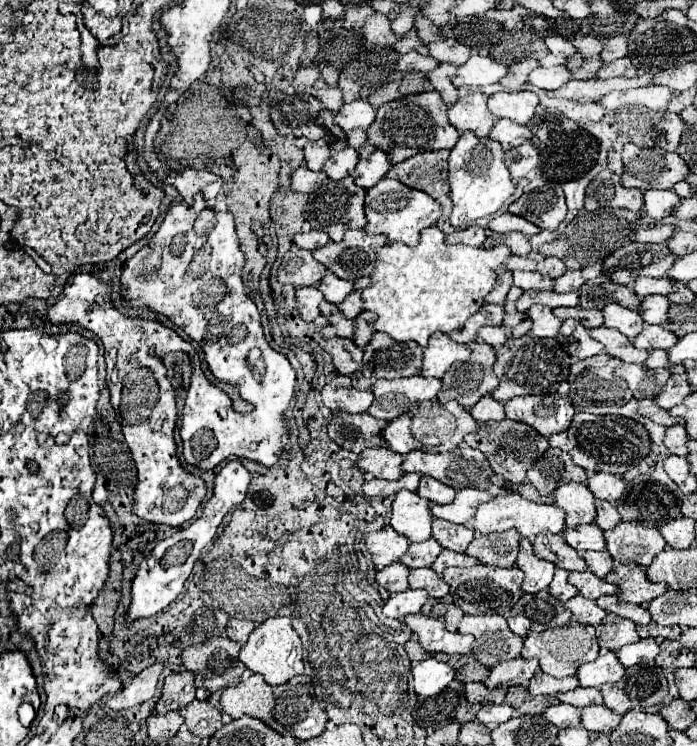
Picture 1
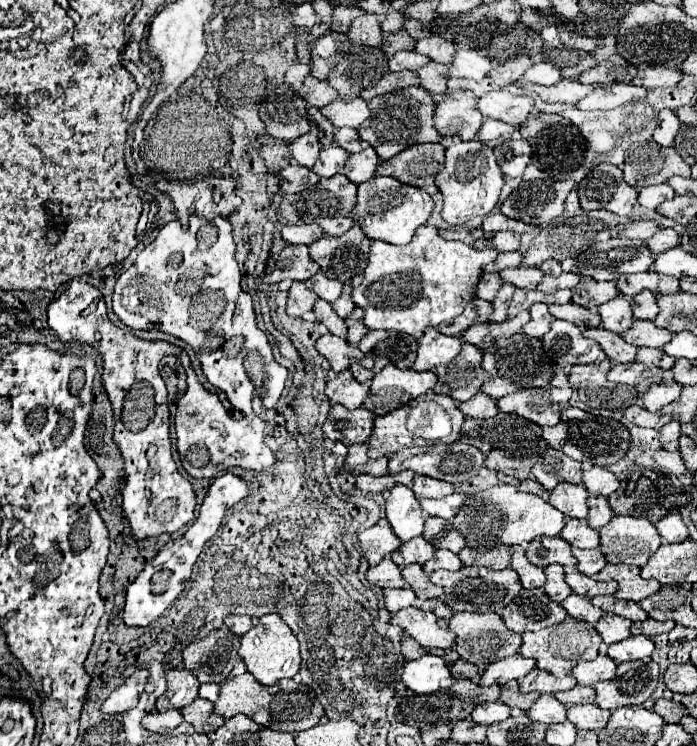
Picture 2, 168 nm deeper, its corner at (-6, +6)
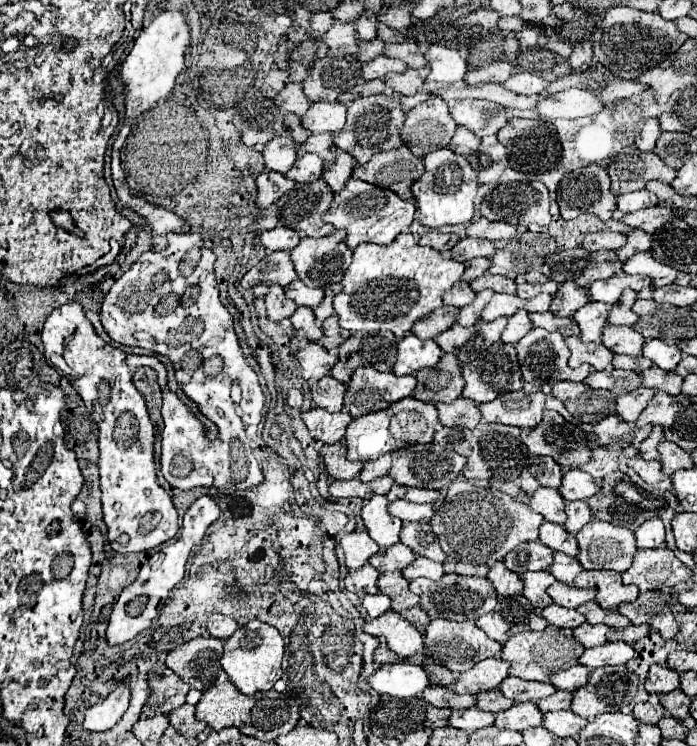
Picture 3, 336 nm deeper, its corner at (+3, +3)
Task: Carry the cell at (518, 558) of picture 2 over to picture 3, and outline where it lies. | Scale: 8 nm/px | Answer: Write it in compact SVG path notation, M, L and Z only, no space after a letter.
M494 562L486 574L486 578L494 584L496 594L500 596L514 596L522 592L522 580L518 574L504 568L504 562Z

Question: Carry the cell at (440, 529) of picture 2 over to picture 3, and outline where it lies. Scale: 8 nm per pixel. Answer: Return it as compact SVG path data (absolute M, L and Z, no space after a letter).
M404 522L400 532L400 542L406 544L416 556L426 556L434 562L444 562L444 552L438 544L438 538L426 522Z

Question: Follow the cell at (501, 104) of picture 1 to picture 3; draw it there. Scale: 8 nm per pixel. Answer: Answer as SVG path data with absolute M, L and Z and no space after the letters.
M458 100L450 108L450 116L458 126L468 128L478 138L498 134L506 126L504 108L488 100Z

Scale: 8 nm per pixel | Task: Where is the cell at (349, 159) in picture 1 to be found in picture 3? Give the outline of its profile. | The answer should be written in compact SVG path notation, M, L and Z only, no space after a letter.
M318 154L298 156L294 166L284 174L294 182L314 182L322 174L322 158Z

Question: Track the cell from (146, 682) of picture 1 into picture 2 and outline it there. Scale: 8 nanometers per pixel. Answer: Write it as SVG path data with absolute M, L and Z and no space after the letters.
M145 669L135 671L119 689L115 689L107 697L107 701L103 703L101 709L105 713L111 713L111 715L133 709L137 705L137 701L139 701L139 693L141 693L141 689L145 687L147 681L149 681L149 671L145 671Z

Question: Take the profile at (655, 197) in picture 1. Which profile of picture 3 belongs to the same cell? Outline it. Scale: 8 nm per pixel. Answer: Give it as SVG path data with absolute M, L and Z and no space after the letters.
M638 190L638 192L630 192L630 194L620 194L616 198L616 204L618 204L620 212L634 212L634 210L642 210L648 206L656 206L658 200L652 192Z

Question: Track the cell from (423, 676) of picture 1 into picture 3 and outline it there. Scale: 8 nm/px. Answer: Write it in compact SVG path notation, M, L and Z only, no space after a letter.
M408 662L384 664L372 676L366 678L366 684L376 690L380 696L414 696L420 698L422 690L428 686L428 676L422 666Z

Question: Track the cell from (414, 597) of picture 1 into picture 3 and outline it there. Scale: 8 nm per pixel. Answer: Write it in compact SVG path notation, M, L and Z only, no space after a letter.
M366 594L362 598L362 606L366 608L370 618L378 618L382 612L390 608L390 598L384 594Z

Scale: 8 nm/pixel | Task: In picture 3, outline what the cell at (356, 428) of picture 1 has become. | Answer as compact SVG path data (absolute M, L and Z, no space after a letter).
M312 408L308 412L302 412L302 420L314 440L320 440L324 444L334 444L344 438L346 426L350 424L352 416L346 412L330 414L324 408Z

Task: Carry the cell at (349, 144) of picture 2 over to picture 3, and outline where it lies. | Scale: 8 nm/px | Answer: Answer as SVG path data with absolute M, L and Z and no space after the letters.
M310 134L308 140L304 144L300 144L296 150L304 150L304 152L314 152L318 154L322 160L330 160L332 156L336 156L336 146L332 142L330 134Z

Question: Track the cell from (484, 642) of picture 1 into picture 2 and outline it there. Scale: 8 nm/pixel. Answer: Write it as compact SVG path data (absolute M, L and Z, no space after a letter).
M455 613L449 621L449 629L457 633L455 651L461 655L461 659L471 661L477 667L487 667L503 657L517 655L521 647L521 635L511 633L511 629L503 625L503 619L497 613Z

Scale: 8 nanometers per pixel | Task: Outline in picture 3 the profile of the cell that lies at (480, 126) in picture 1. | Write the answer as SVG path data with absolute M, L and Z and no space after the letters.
M428 98L406 112L402 126L402 142L414 156L426 156L438 148L446 148L454 136L456 124L442 98Z

